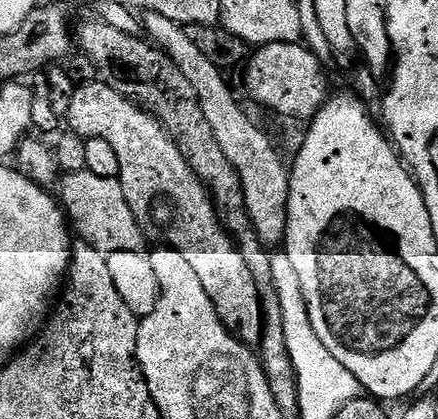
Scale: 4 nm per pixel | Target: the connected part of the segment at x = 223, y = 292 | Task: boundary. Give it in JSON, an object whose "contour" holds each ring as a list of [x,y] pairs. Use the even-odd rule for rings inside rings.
{"contour":[[[97,81],[77,86],[74,101],[70,101],[66,122],[69,123],[67,126],[70,131],[80,135],[85,141],[89,139],[110,141],[114,153],[118,153],[122,193],[126,193],[130,213],[134,213],[145,236],[149,240],[157,239],[155,241],[157,244],[173,247],[178,253],[182,253],[182,257],[186,257],[194,273],[198,273],[198,281],[202,281],[202,289],[210,293],[210,301],[214,301],[214,309],[220,315],[226,329],[241,343],[259,344],[264,332],[264,311],[260,307],[260,294],[254,277],[250,277],[250,269],[246,269],[246,261],[242,261],[242,253],[236,248],[232,236],[224,230],[208,188],[190,169],[186,157],[182,157],[178,145],[156,120],[156,116],[149,115],[144,108],[131,103],[129,99],[122,97],[102,81]]]}

